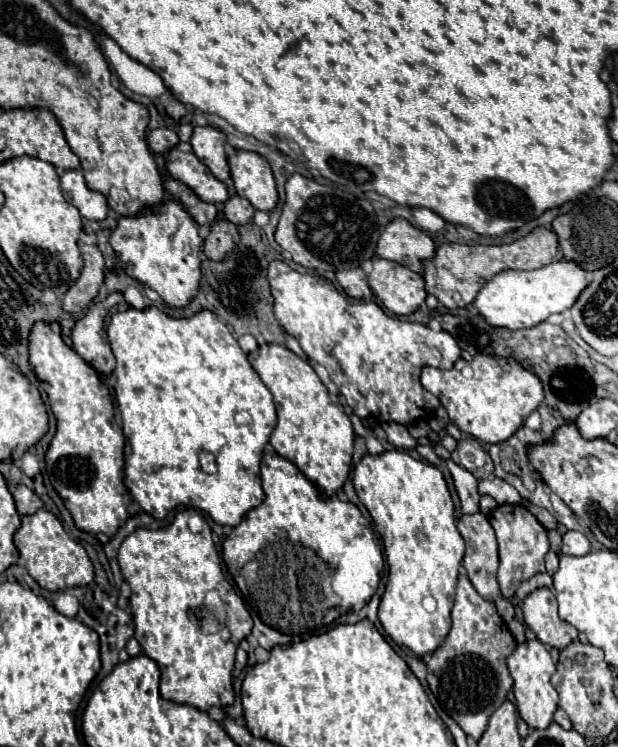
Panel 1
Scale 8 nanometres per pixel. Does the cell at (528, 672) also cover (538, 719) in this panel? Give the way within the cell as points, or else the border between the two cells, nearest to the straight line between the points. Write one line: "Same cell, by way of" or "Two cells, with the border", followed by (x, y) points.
Same cell, by way of (534, 677), (546, 702)

